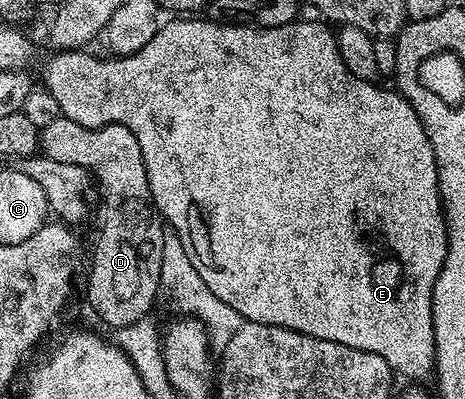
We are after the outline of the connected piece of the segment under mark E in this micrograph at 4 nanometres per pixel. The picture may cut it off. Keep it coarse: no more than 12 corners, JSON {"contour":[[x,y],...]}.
{"contour":[[324,21],[57,50],[242,320],[424,383],[435,152]]}

